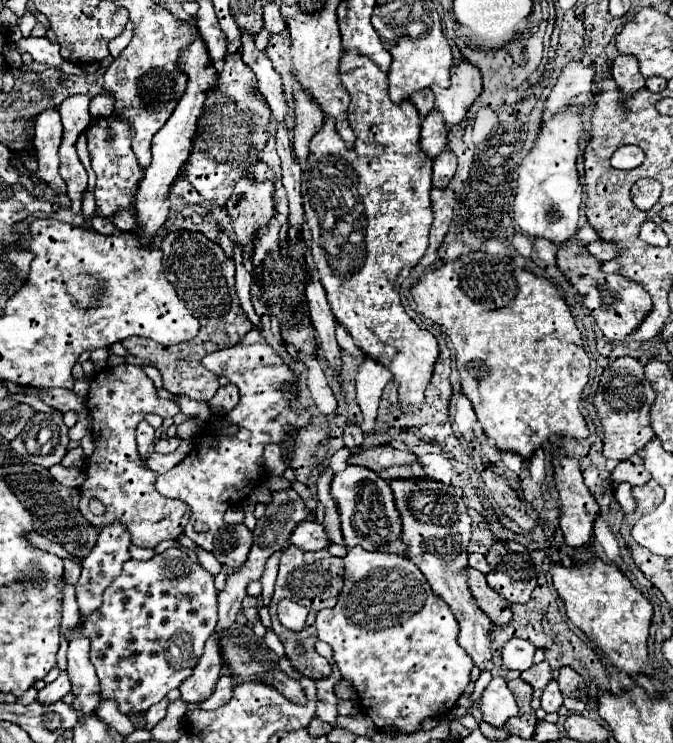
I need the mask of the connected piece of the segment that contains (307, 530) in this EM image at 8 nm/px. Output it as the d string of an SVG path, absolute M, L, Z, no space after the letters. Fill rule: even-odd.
M304 520L296 526L296 530L290 536L290 544L296 544L304 550L316 552L316 550L324 550L330 546L330 538L326 536L326 530L322 524L312 522L312 520Z

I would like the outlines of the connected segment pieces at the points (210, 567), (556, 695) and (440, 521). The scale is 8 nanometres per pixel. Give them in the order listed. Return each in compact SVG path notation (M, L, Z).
M196 550L196 554L198 554L198 558L200 558L200 564L202 564L202 568L204 570L208 570L208 572L212 572L214 576L222 570L222 564L210 554L210 552L206 552L206 550Z
M552 680L546 688L544 688L544 694L542 694L542 708L550 714L550 712L558 712L560 706L562 706L562 694L556 686L556 680Z
M392 480L390 488L396 498L396 506L402 516L402 538L408 546L408 558L426 576L434 594L442 598L460 624L458 644L472 656L474 666L480 670L492 670L492 652L490 652L490 618L476 606L476 600L468 588L468 544L470 544L470 516L462 502L462 496L456 488L424 480Z

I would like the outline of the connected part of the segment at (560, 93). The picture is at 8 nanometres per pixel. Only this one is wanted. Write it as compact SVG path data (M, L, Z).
M580 60L568 62L546 100L544 118L550 118L552 114L556 114L556 110L560 110L560 106L566 106L566 104L582 104L582 106L586 102L592 104L594 78L596 78L594 66L586 66Z

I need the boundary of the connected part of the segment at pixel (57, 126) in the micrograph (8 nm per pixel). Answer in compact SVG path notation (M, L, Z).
M46 110L36 118L34 148L38 156L38 178L48 182L56 192L64 194L66 184L58 174L58 146L62 142L62 122L58 110Z

